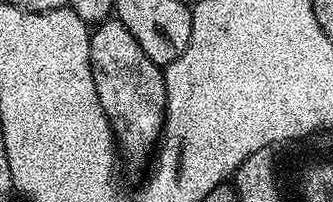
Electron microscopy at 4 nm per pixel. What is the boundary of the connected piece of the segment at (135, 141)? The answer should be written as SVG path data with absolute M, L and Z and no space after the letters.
M115 16L105 18L91 31L90 64L94 88L98 88L98 100L102 100L102 110L112 126L119 153L134 165L142 165L147 158L149 161L164 133L168 93L163 69L142 52L138 40L130 36L130 28Z

